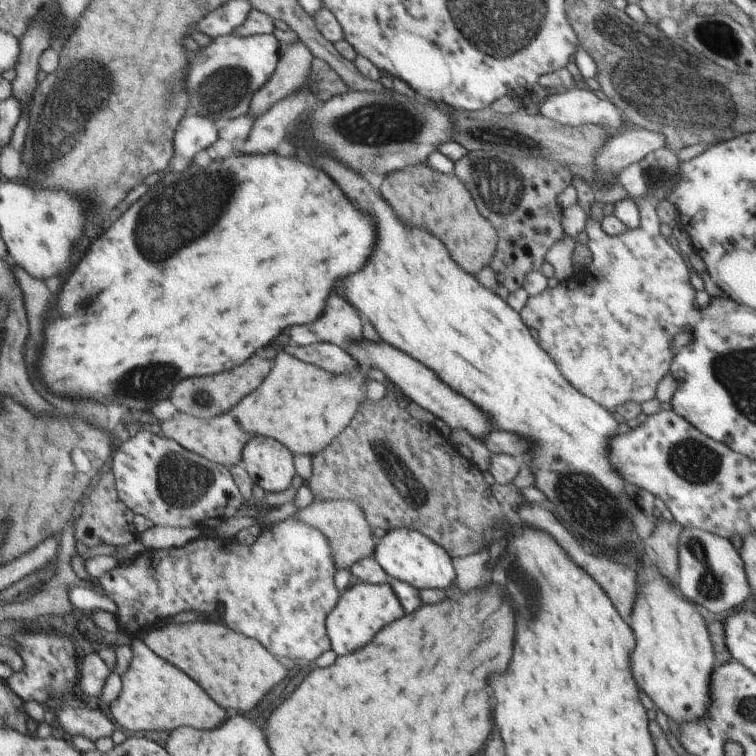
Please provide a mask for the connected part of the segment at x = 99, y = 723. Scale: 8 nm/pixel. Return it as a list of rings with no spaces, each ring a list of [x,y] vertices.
[[[58,697],[49,699],[48,705],[54,710],[64,730],[74,736],[82,735],[95,743],[98,738],[112,736],[114,732],[114,723],[99,708],[74,708]]]

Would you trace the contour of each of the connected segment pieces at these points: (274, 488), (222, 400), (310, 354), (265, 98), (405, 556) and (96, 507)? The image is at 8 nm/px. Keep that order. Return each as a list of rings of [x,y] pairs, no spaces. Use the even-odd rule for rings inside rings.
[[[257,436],[251,438],[242,451],[242,464],[248,471],[253,484],[268,492],[282,492],[294,480],[293,454],[281,442]]]
[[[252,356],[248,358],[242,366],[230,370],[230,372],[222,372],[222,374],[214,374],[214,376],[202,376],[202,378],[188,378],[184,382],[180,382],[174,392],[172,392],[172,404],[178,411],[199,419],[211,419],[215,416],[227,413],[234,408],[240,400],[254,392],[256,388],[262,384],[262,381],[272,368],[272,364],[266,358],[260,356]]]
[[[312,343],[310,345],[286,346],[286,352],[301,361],[319,366],[333,373],[346,373],[360,369],[357,362],[342,348],[334,343]]]
[[[300,40],[292,45],[282,44],[275,71],[251,98],[247,114],[257,119],[266,114],[271,106],[300,89],[311,74],[313,58],[313,54]]]
[[[396,527],[396,530],[389,530],[388,534],[385,534],[375,546],[372,556],[389,577],[420,591],[430,588],[448,588],[454,580],[454,568],[444,548],[424,533],[408,527]]]
[[[110,468],[103,469],[100,481],[96,484],[91,495],[83,500],[83,509],[80,510],[79,519],[75,522],[75,540],[80,540],[80,546],[128,546],[134,542],[139,533],[132,523],[134,513],[120,500],[115,485],[115,478]]]

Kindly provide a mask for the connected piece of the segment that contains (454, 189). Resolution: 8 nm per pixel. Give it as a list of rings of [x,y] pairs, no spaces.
[[[418,163],[408,165],[404,170],[396,170],[386,176],[386,180],[380,186],[382,196],[388,200],[388,204],[400,214],[408,226],[424,226],[430,232],[434,232],[446,245],[451,257],[467,272],[476,274],[484,266],[487,266],[497,250],[498,235],[491,222],[478,210],[470,191],[464,183],[453,173],[443,173],[434,170],[430,165]]]

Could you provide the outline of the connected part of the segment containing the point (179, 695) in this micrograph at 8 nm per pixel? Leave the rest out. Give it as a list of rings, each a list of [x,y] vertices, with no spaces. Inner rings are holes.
[[[134,638],[131,649],[133,656],[121,677],[120,694],[108,705],[110,716],[122,728],[132,732],[166,732],[180,727],[205,731],[219,727],[228,719],[229,712],[224,712],[192,678],[154,654],[144,641]]]

